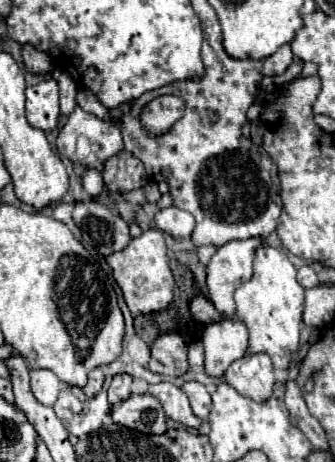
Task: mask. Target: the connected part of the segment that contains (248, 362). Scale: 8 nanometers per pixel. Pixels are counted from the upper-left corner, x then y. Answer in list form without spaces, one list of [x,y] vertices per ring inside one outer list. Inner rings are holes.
[[[246,353],[242,359],[234,361],[224,373],[226,383],[234,387],[240,395],[250,397],[258,403],[270,399],[272,387],[276,383],[270,357],[266,353]]]

